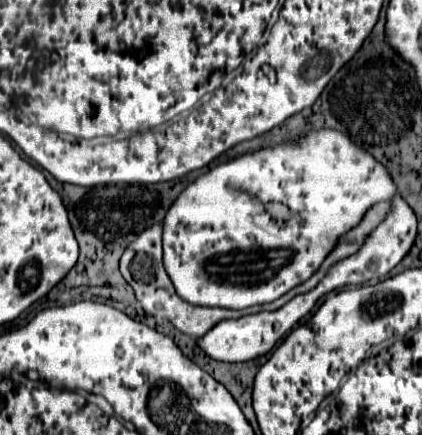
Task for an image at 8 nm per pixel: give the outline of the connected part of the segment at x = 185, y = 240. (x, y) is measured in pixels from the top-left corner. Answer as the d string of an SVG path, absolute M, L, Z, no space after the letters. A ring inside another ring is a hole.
M333 129L309 133L297 145L275 145L229 163L217 165L195 179L171 205L163 221L163 263L177 295L203 307L245 309L263 305L285 295L291 287L307 281L333 249L333 241L345 229L361 221L361 213L379 201L389 201L397 189L387 169L369 153L357 149L349 137ZM281 203L291 215L273 217L267 205Z

